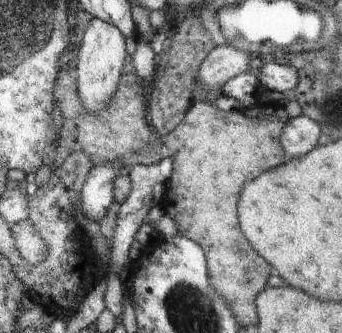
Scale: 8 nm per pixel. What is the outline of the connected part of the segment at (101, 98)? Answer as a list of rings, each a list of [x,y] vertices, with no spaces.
[[[93,18],[88,23],[78,47],[74,78],[77,81],[77,93],[80,95],[81,103],[84,109],[91,113],[99,113],[101,109],[105,109],[120,85],[119,77],[127,55],[125,55],[125,39],[119,30],[117,26]]]

